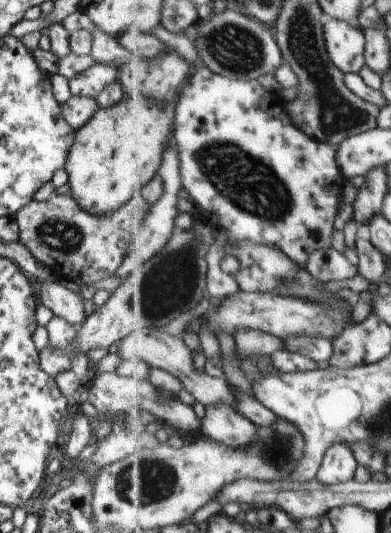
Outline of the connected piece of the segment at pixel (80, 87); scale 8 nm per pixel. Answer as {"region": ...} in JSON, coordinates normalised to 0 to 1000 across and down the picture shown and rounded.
{"region":[[[246,116],[225,131],[179,146],[174,158],[187,180],[225,180],[243,186],[276,158],[297,154],[304,144],[307,133],[294,122]]]}

